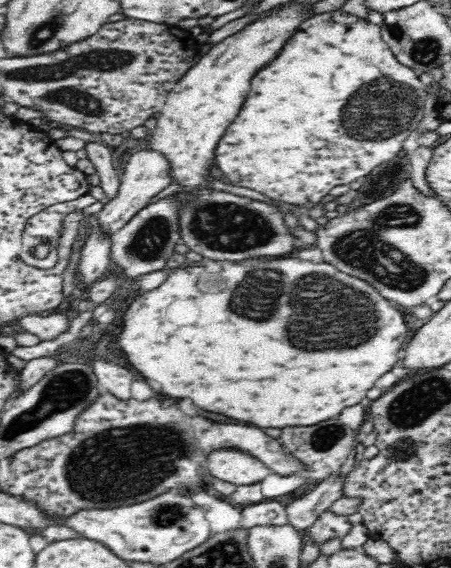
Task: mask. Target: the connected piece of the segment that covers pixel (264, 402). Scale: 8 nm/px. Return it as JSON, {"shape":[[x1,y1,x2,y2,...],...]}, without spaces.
{"shape":[[283,257,281,260,271,259,271,262,255,260,249,266,225,262,215,270,209,266,177,268,159,288,153,288,137,296,137,300,125,312,125,318,117,334,119,346,129,354,135,368,139,368,149,380,157,380,161,390,167,392,167,396,191,398,193,404,203,410,225,414,229,418,249,422,259,428,283,428,283,426,311,426,329,420,331,416,337,416,343,408,359,404,367,396,367,390,375,386,377,378,389,372,402,359,398,354,403,344,407,342,409,328,394,302,387,300,372,284,362,278,345,274,325,261,315,263,299,257]]}

